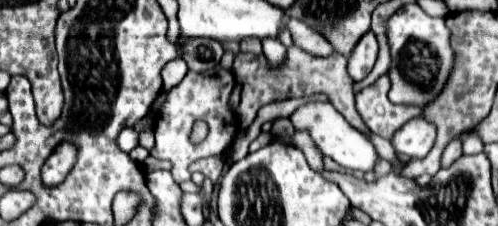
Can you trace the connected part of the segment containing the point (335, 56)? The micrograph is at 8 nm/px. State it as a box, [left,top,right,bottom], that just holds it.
[234,46,372,136]

